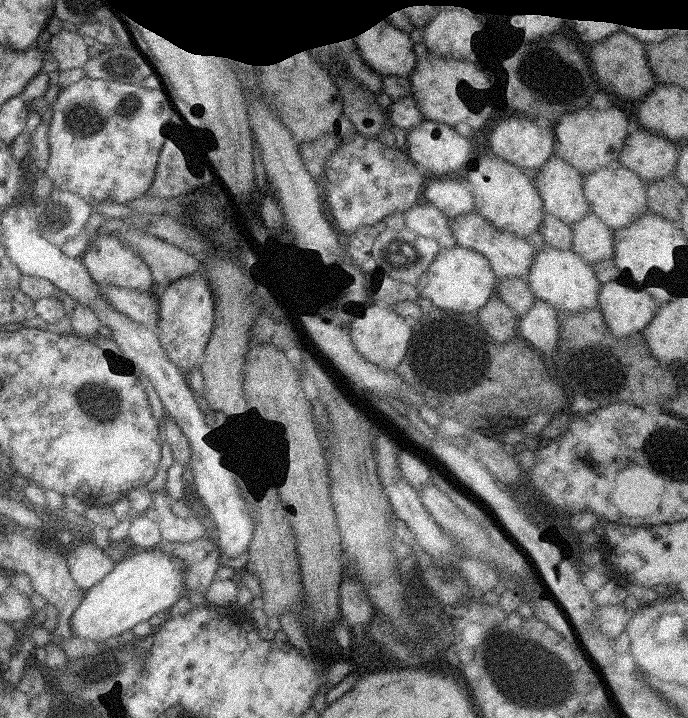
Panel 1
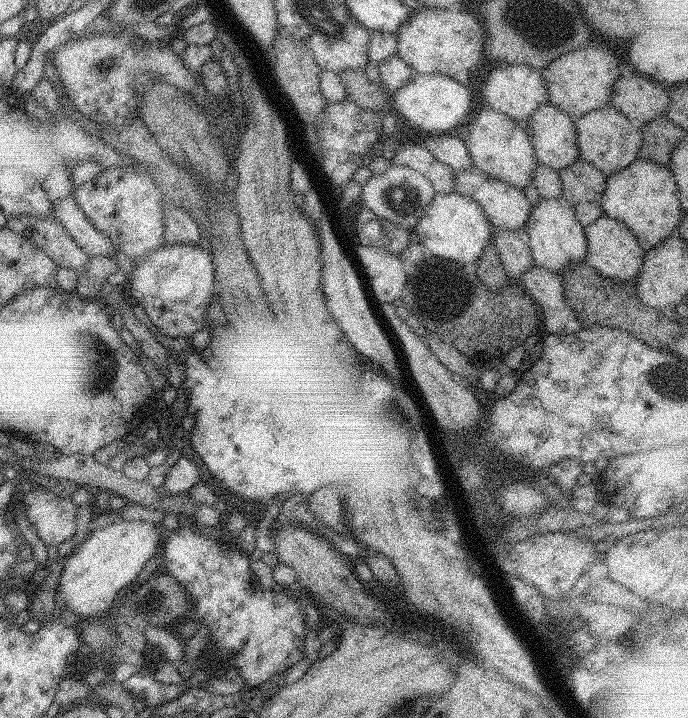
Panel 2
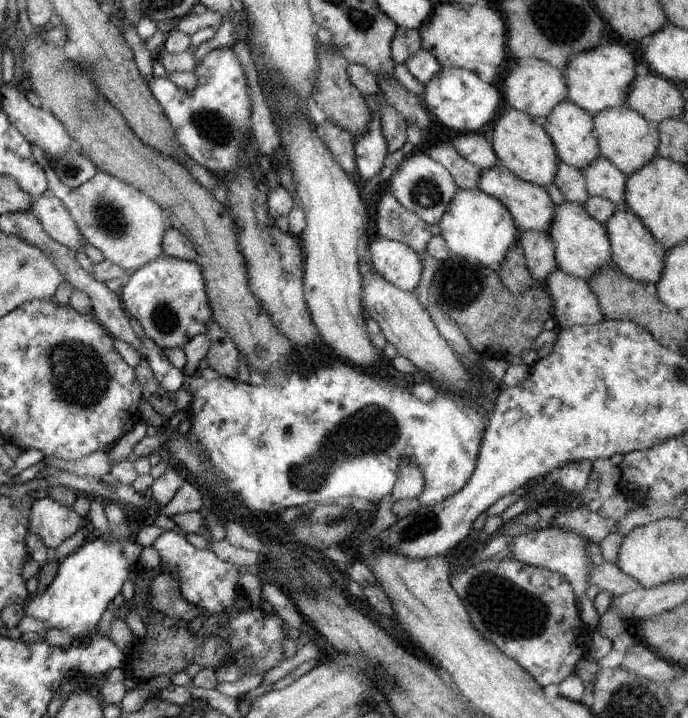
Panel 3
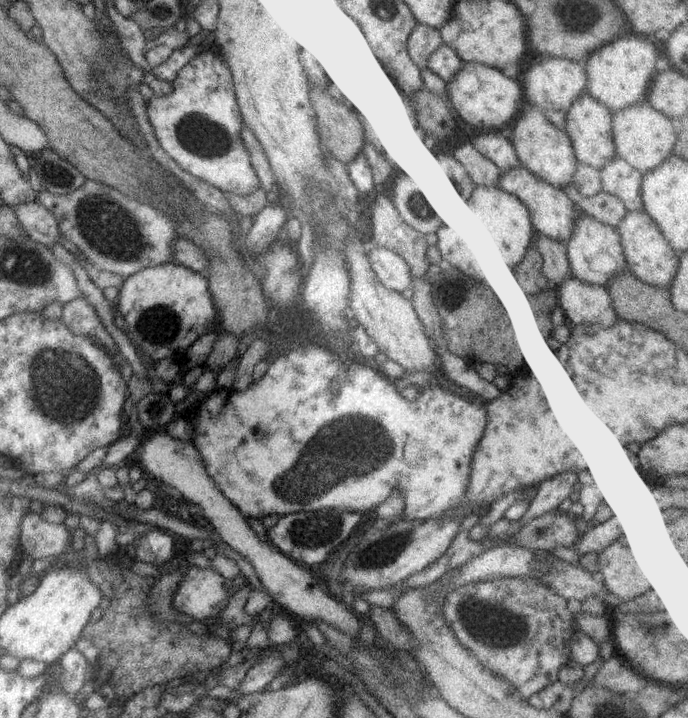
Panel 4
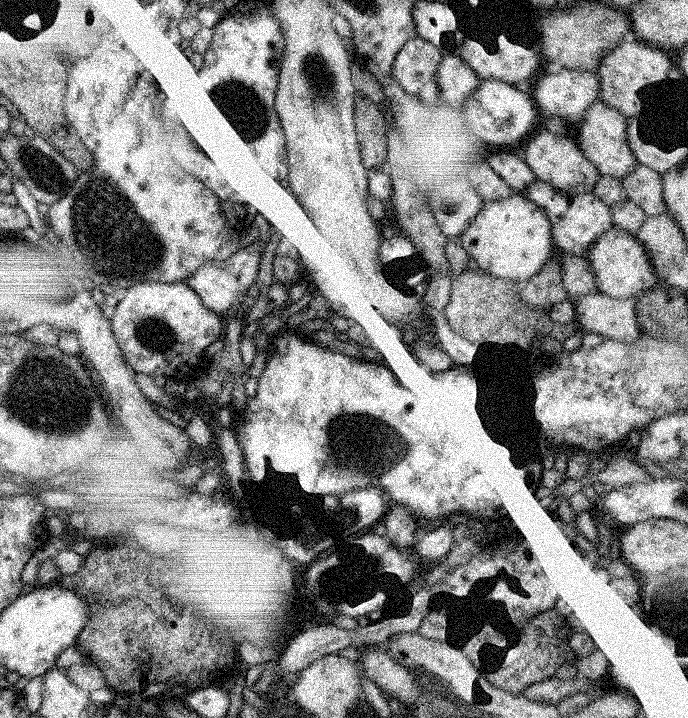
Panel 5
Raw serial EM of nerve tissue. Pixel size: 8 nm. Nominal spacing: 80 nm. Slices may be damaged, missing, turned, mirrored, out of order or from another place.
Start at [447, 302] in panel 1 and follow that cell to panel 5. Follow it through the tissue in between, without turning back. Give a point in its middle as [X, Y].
[510, 238]

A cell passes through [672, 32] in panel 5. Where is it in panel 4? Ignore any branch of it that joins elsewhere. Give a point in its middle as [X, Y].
[649, 4]

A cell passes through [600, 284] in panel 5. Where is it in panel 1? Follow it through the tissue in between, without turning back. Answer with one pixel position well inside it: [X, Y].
[560, 276]

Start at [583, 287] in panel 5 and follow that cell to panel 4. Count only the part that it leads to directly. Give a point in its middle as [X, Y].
[555, 262]

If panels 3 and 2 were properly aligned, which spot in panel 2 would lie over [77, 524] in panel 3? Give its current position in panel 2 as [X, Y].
[84, 520]

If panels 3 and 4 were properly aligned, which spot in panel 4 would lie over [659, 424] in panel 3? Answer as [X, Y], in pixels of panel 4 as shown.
[672, 415]

